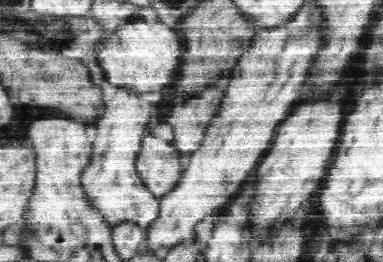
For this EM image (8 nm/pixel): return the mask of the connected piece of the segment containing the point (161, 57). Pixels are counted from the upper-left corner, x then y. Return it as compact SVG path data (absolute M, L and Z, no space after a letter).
M137 19L135 23L123 23L101 47L99 63L105 67L109 83L127 83L127 87L139 87L139 91L161 90L161 87L171 83L177 75L183 55L183 41L175 29L163 21L147 23L143 19Z

